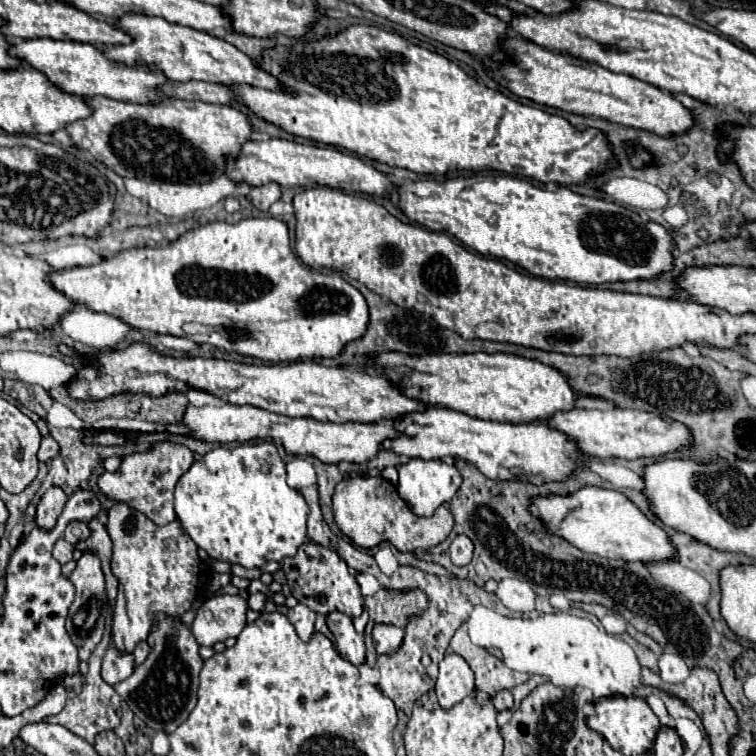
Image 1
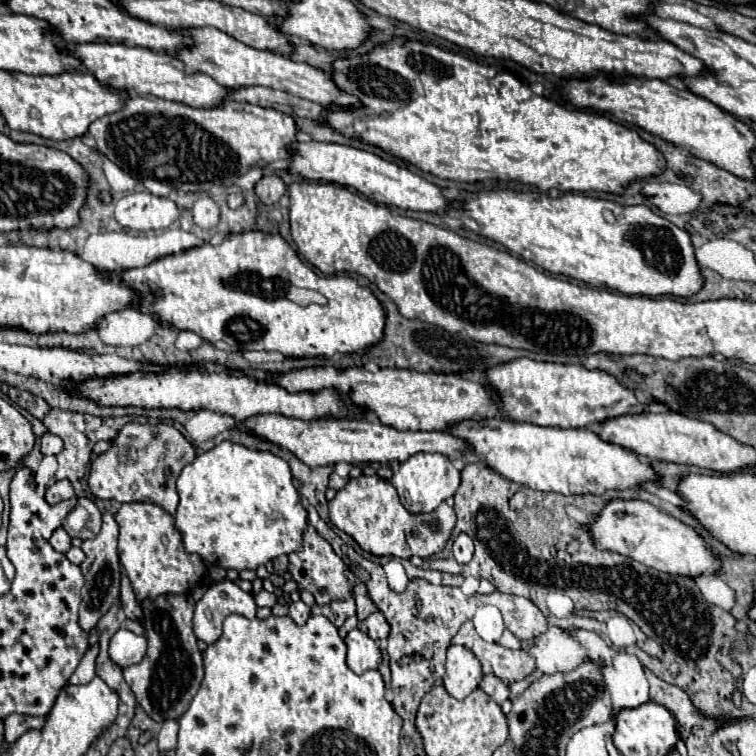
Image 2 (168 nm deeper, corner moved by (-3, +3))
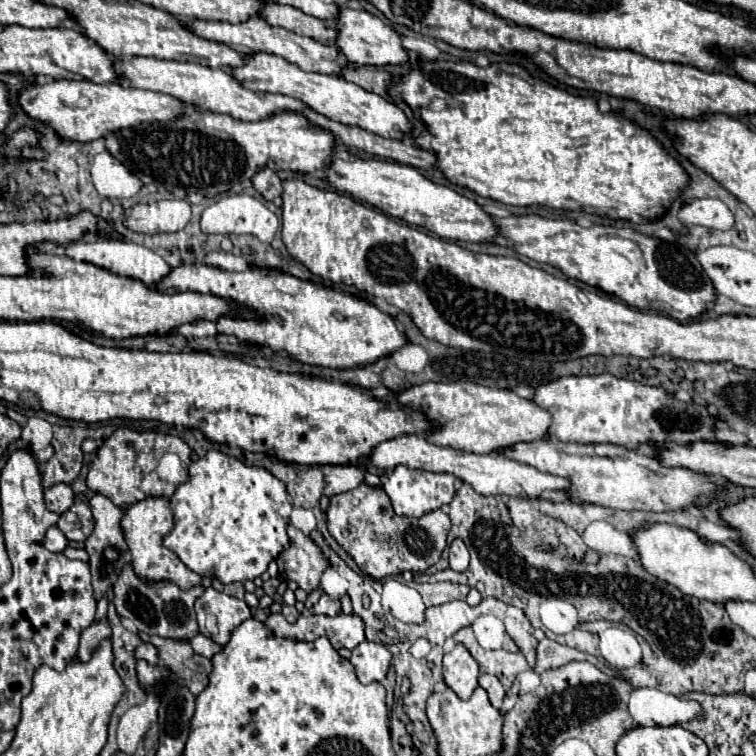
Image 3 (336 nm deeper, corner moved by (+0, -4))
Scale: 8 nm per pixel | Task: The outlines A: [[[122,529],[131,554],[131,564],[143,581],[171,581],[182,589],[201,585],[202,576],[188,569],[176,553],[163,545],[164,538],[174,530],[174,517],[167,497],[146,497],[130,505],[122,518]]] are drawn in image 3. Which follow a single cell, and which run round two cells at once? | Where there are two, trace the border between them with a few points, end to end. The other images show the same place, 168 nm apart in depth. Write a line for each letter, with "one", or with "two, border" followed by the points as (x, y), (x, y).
A: one

